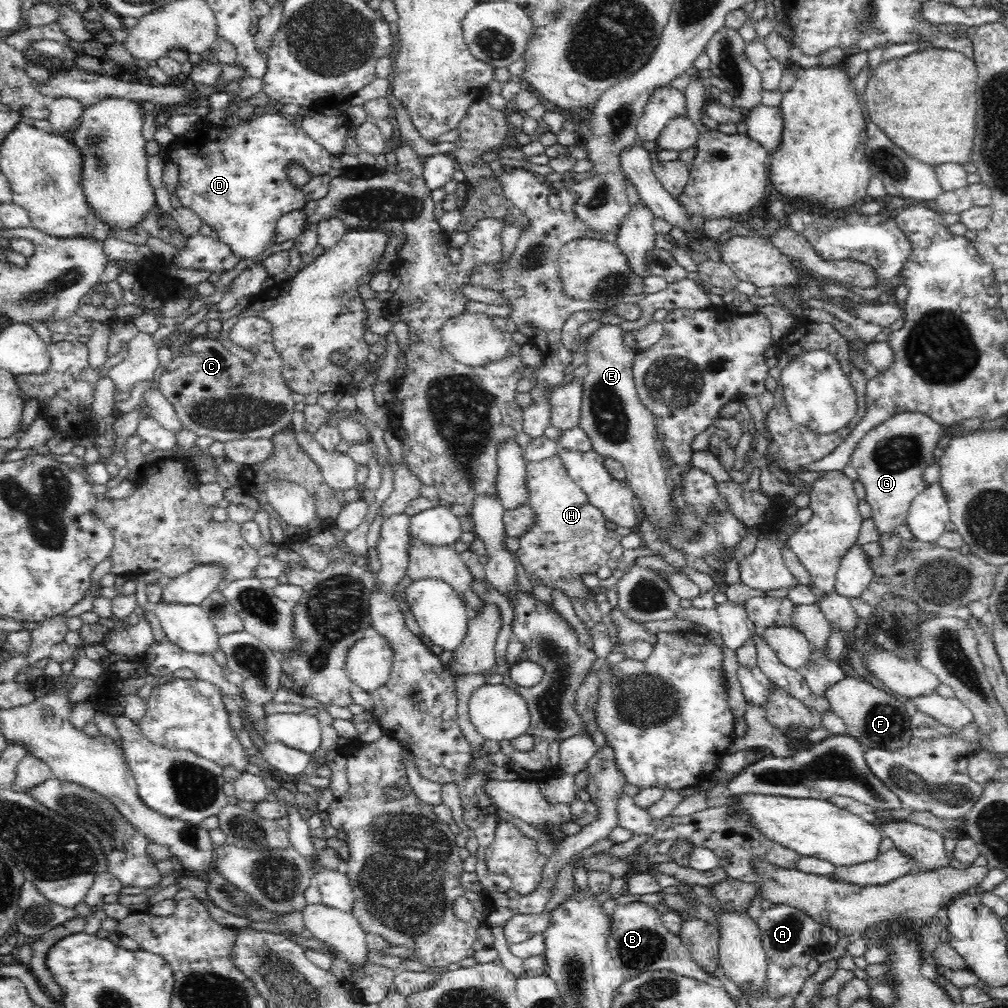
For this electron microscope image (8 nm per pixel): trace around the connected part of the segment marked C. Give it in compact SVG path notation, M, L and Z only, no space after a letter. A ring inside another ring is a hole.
M246 316L230 328L228 337L232 343L255 354L252 363L244 363L234 356L218 339L210 339L206 335L193 335L186 348L194 354L172 356L170 366L156 376L159 390L175 408L182 426L198 436L210 436L224 443L241 438L271 439L277 432L291 426L292 414L296 412L296 402L292 397L293 392L287 387L287 382L282 380L282 376L278 376L278 364L282 362L278 360L278 351L274 352L274 344L270 344L270 326L262 317Z

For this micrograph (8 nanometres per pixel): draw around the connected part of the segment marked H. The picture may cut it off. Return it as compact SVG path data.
M558 453L546 460L526 463L528 508L534 511L530 529L522 532L517 560L528 576L542 578L544 586L558 588L568 598L584 600L582 575L596 573L601 566L611 564L611 552L622 535L605 526L603 514L589 503L587 494L572 480Z

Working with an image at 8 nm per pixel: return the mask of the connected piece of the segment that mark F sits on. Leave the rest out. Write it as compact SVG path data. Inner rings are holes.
M845 676L840 682L832 684L824 696L829 700L831 710L840 717L846 726L847 735L858 739L866 750L881 748L894 752L912 740L911 716L906 712L904 703L888 691L878 690L872 683L857 677Z

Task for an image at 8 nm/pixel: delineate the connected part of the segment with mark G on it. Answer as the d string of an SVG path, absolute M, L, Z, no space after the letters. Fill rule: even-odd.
M901 412L868 430L862 440L858 442L858 446L854 448L854 452L850 456L850 464L859 474L859 480L866 492L865 500L871 506L871 518L874 520L877 530L880 530L880 534L893 534L898 526L905 523L911 502L925 489L924 479L922 479L924 468L938 460L939 450L936 448L936 442L944 434L950 433L930 416L921 412Z

